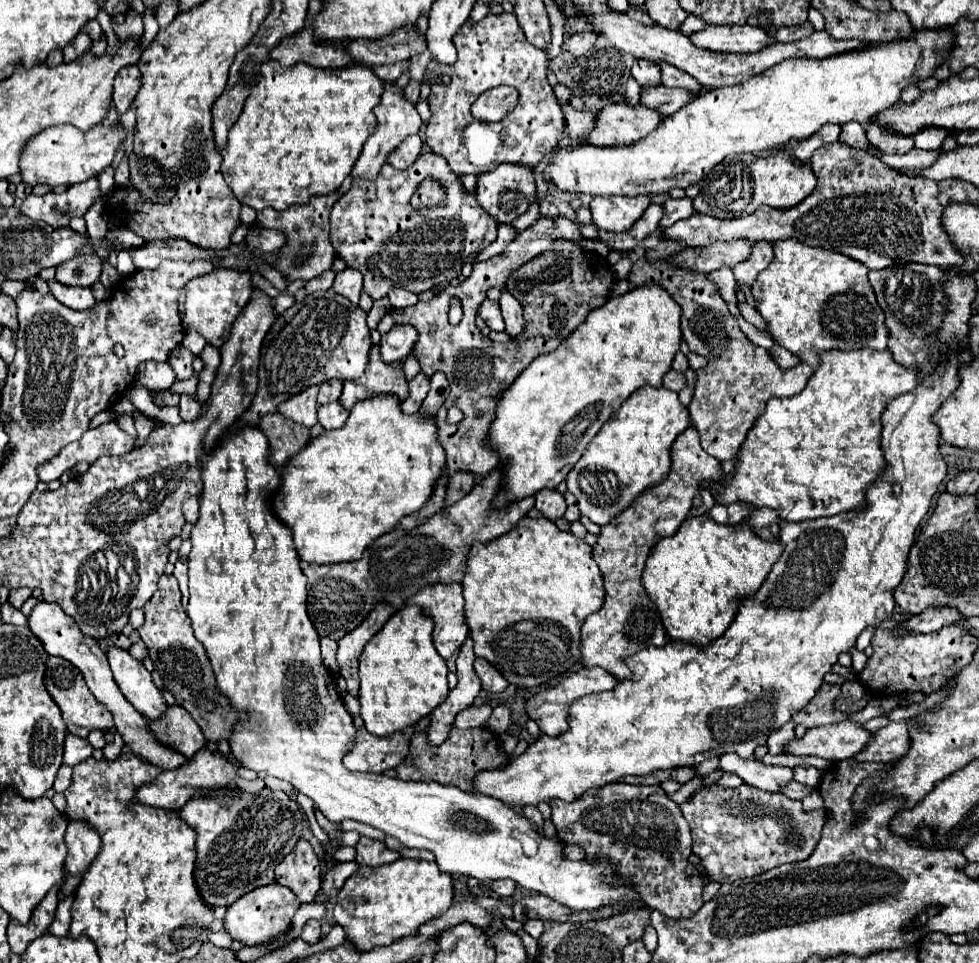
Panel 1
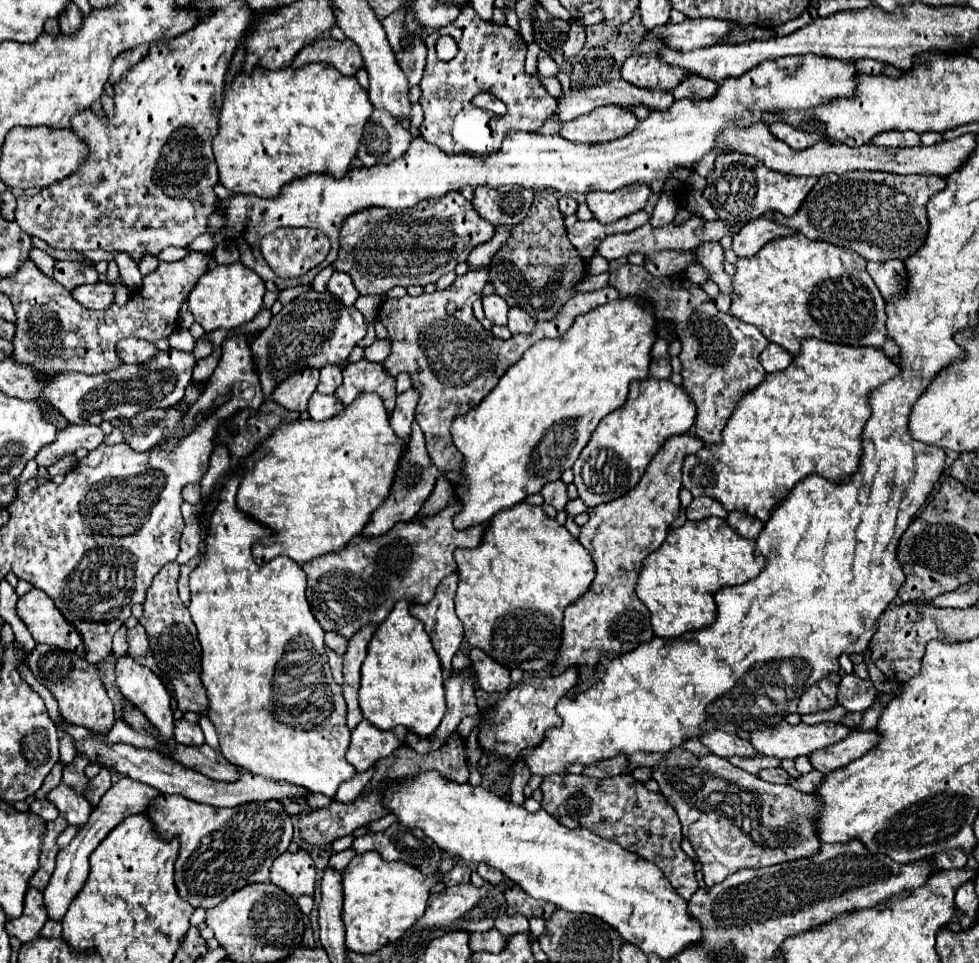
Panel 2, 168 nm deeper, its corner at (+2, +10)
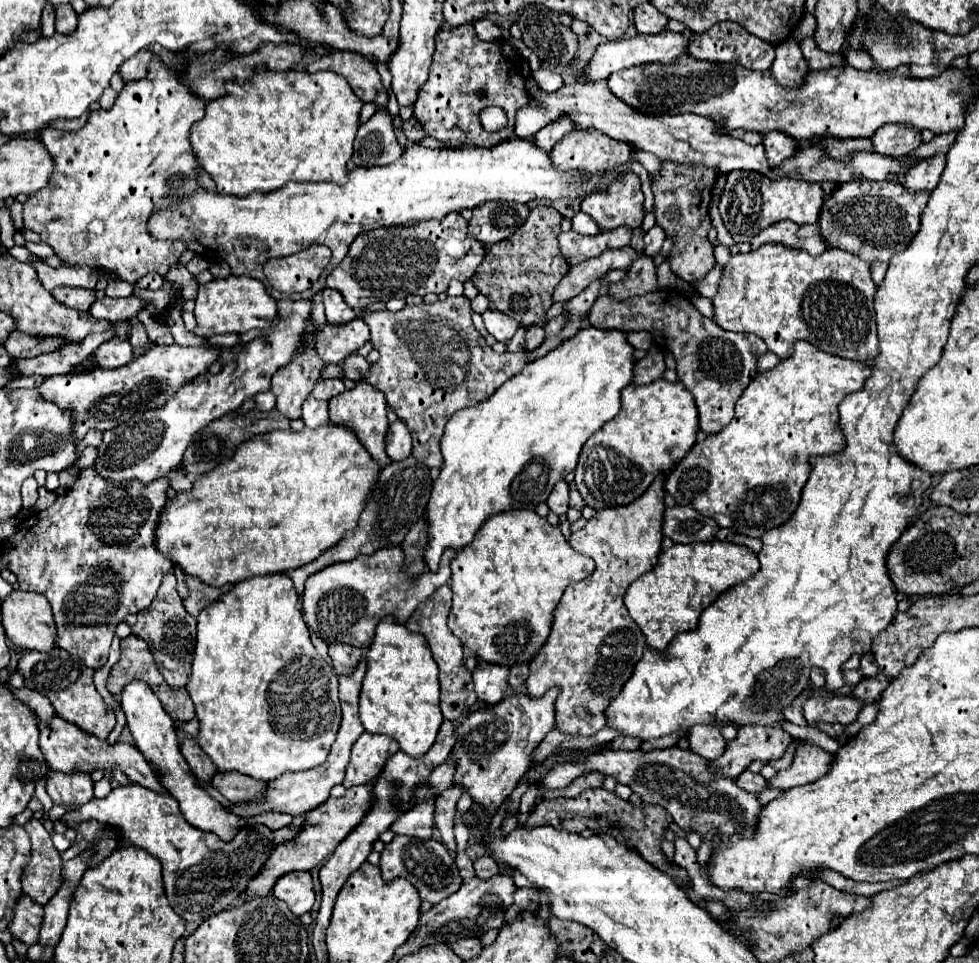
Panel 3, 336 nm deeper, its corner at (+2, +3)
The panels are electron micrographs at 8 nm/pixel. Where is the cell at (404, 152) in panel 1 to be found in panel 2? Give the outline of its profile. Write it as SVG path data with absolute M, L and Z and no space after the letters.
M374 111L366 123L364 137L358 149L358 159L362 165L380 165L404 157L410 147L412 133L404 129L392 115L384 111Z

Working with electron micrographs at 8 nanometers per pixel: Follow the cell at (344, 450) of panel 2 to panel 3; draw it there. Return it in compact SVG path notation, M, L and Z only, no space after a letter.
M320 426L316 430L308 430L302 428L300 432L294 430L274 430L268 432L264 436L254 436L252 440L240 444L240 448L236 448L236 452L228 458L222 460L222 464L218 464L214 470L210 470L208 474L200 474L194 482L190 490L184 492L176 492L174 498L168 498L168 504L164 506L164 512L160 514L158 526L156 526L156 550L162 552L164 556L168 556L168 560L172 560L176 566L182 568L184 574L188 576L196 576L200 578L204 584L208 586L224 586L224 584L236 584L254 576L264 576L264 574L276 574L276 572L286 572L286 570L294 570L300 568L312 560L316 560L324 550L336 546L336 542L340 542L340 538L348 532L354 530L358 524L358 516L364 510L364 504L376 484L376 478L380 474L378 464L370 458L370 454L364 450L364 446L358 442L356 434L346 428L346 426Z

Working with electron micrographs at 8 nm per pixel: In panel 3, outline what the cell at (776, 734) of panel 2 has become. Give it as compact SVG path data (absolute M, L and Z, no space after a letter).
M748 724L748 728L738 728L736 738L730 740L728 748L724 750L724 756L710 760L712 772L736 778L754 760L772 762L780 758L784 750L790 746L790 742L790 734L786 734L780 728Z

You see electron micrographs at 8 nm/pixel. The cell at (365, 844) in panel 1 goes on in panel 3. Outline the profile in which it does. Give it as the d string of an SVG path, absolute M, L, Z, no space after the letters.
M394 836L394 840L390 844L386 844L386 848L382 852L380 870L382 870L384 880L388 880L388 882L392 882L394 878L410 880L412 886L418 890L420 900L426 900L430 904L438 904L446 896L454 894L462 884L462 878L458 874L452 854L446 850L446 846L442 842L436 842L436 840Z

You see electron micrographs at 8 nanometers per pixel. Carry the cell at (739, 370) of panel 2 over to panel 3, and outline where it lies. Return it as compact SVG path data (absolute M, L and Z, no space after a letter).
M674 288L656 290L622 302L602 296L590 308L588 322L594 328L622 332L644 330L650 332L658 344L664 340L664 348L676 358L678 380L694 394L704 434L722 430L734 418L734 404L756 376L756 360L766 352L762 338L722 330L710 318L704 318L684 296L676 294Z

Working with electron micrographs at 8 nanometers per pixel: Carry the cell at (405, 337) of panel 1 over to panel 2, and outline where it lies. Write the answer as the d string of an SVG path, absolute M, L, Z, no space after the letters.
M386 337L386 339L376 339L370 347L366 347L364 357L370 359L370 361L378 361L378 363L382 363L382 361L388 357L390 347L392 347L390 337Z

